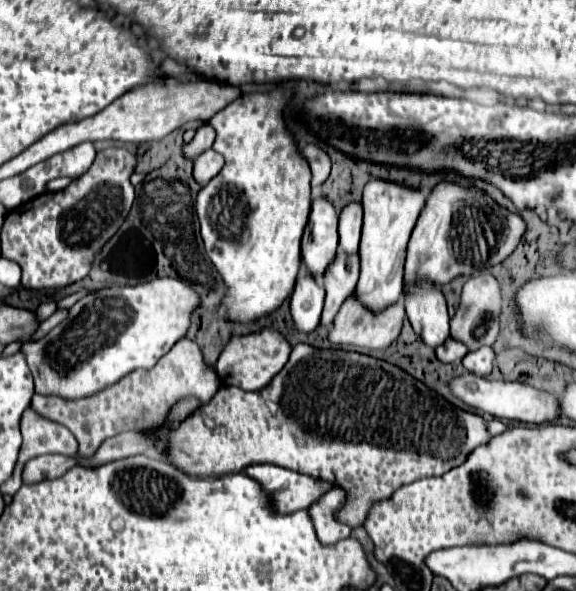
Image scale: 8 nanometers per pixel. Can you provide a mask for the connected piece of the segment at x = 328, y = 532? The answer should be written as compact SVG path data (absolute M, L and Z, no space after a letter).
M333 486L329 494L325 494L323 498L311 504L313 524L315 524L315 530L321 542L337 542L351 534L351 526L335 518L335 514L347 504L347 500L349 500L349 494L345 494L341 486Z

